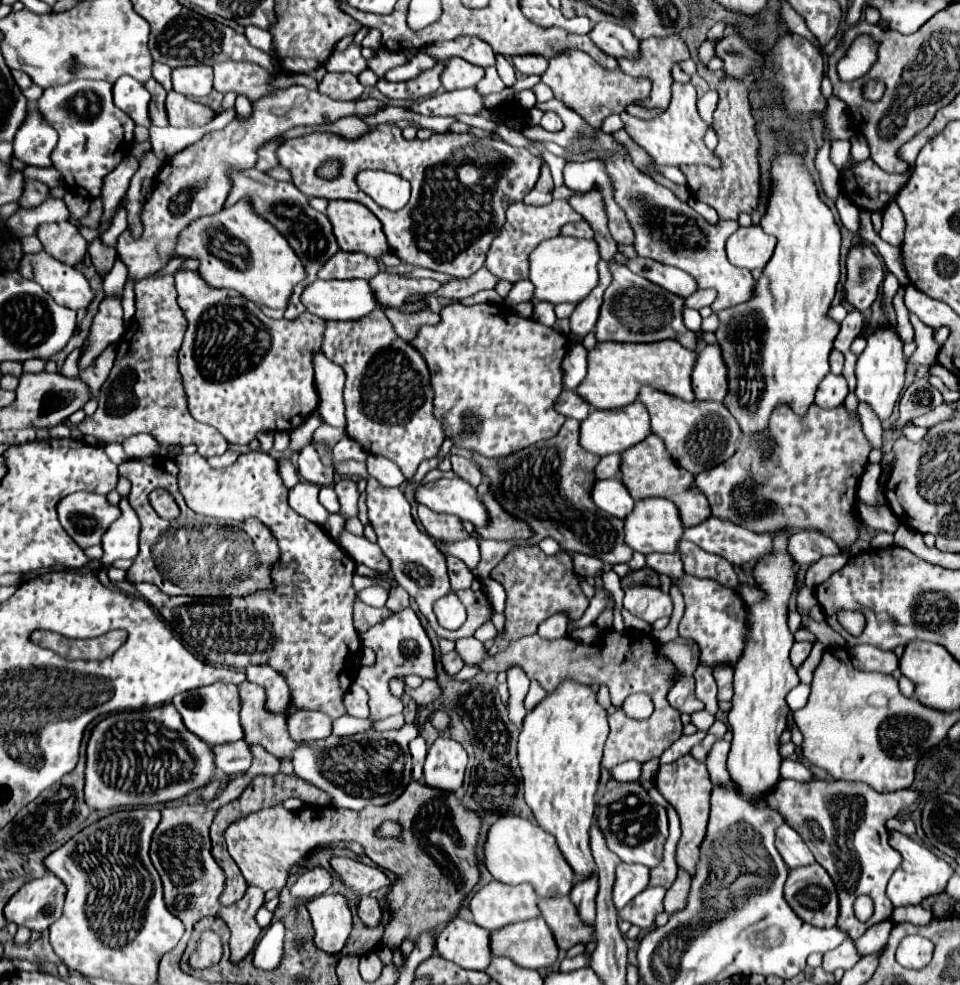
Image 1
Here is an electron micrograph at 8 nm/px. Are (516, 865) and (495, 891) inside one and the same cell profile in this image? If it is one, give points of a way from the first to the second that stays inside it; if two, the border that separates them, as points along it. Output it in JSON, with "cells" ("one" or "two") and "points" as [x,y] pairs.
{"cells":"two","points":[[494,879],[498,880],[499,882],[502,882],[503,884],[510,885],[529,883],[535,889],[538,899]]}

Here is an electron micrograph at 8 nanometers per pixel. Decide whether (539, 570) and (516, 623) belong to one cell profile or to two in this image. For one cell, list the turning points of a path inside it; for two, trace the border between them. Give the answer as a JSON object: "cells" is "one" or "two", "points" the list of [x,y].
{"cells":"one","points":[[532,600]]}

